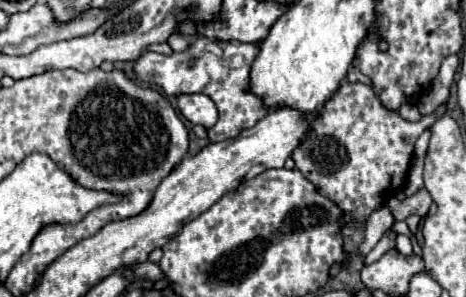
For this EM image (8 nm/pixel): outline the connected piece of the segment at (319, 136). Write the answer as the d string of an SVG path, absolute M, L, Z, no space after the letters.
M361 82L343 84L321 108L321 116L313 122L309 138L293 152L297 168L325 196L337 202L345 216L367 220L371 212L383 206L383 194L391 194L405 186L413 148L421 132L445 114L441 106L435 114L417 122L401 118L399 110L383 106L371 86Z

